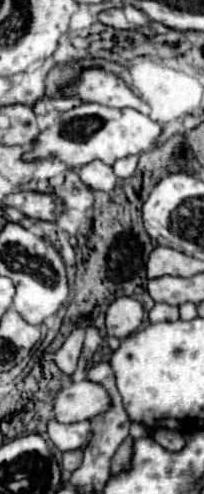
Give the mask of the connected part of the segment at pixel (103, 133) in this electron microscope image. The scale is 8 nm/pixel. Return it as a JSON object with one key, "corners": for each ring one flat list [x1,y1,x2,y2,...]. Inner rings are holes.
{"corners":[[82,103,64,111,50,127,46,127,40,137,36,137,36,145,30,145,30,151,22,155,22,161,60,159,68,169,82,167,94,159,114,165,116,159,148,151,160,133,162,125,136,109,112,109,100,103]]}

